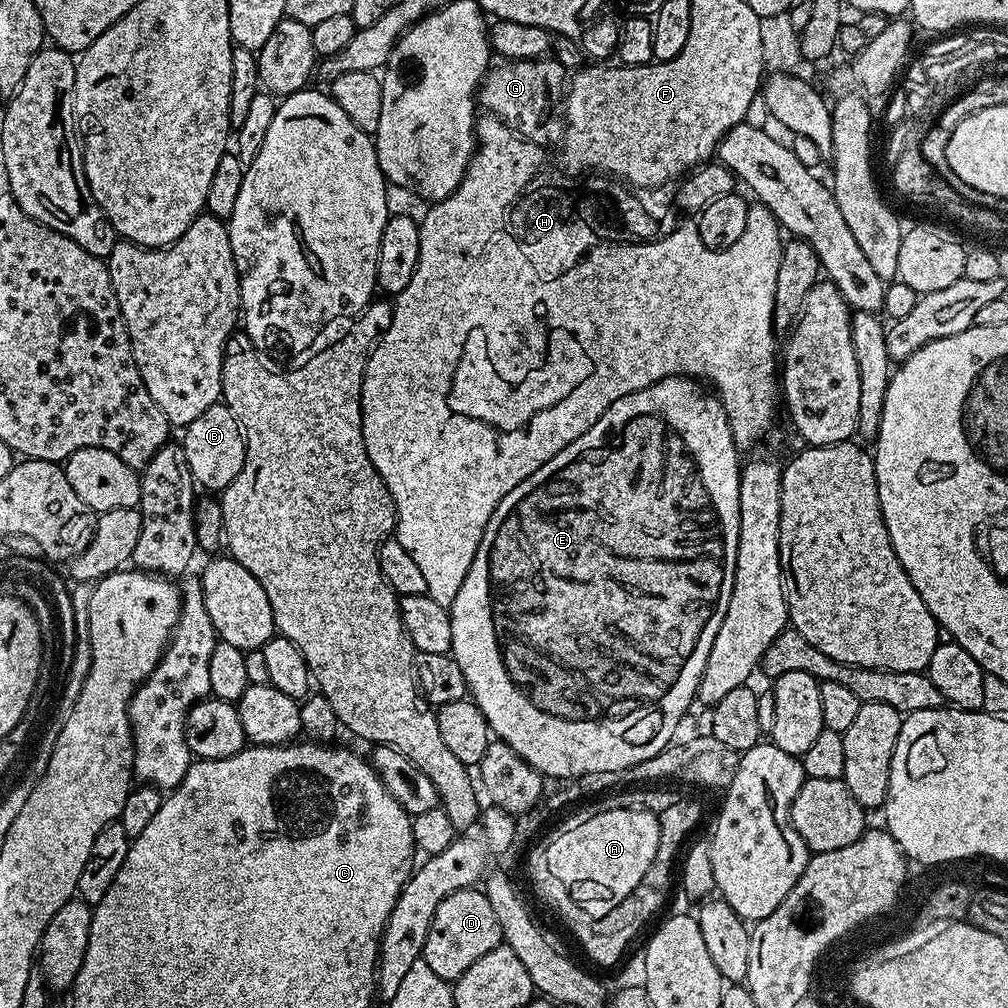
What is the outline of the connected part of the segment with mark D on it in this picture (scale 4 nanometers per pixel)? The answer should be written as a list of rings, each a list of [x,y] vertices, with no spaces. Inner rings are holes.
[[[479,887],[463,888],[438,902],[438,910],[434,910],[434,918],[430,922],[430,930],[426,934],[426,946],[422,959],[438,978],[454,982],[482,958],[482,954],[490,954],[502,943],[498,918],[494,918],[494,906],[490,906],[487,896]]]

